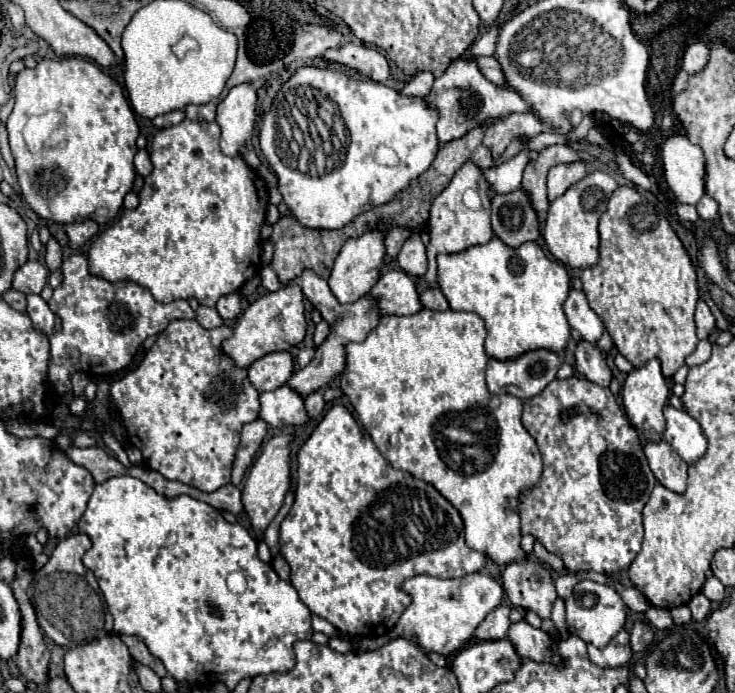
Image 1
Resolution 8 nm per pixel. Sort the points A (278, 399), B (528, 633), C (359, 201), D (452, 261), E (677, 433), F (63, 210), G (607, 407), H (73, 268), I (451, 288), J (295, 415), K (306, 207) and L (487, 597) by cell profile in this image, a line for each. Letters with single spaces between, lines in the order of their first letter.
A J
B
C K
D I
E
F
G
H
L

